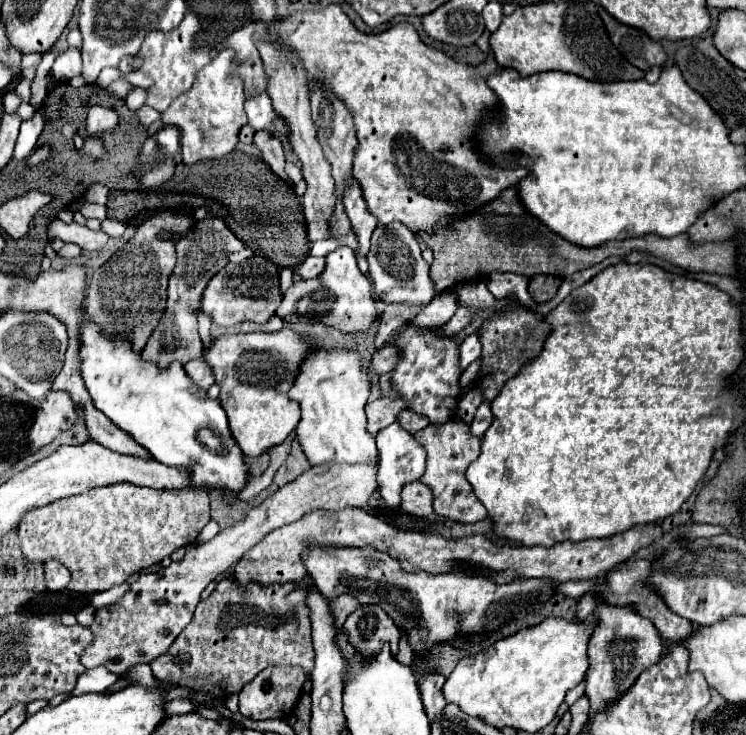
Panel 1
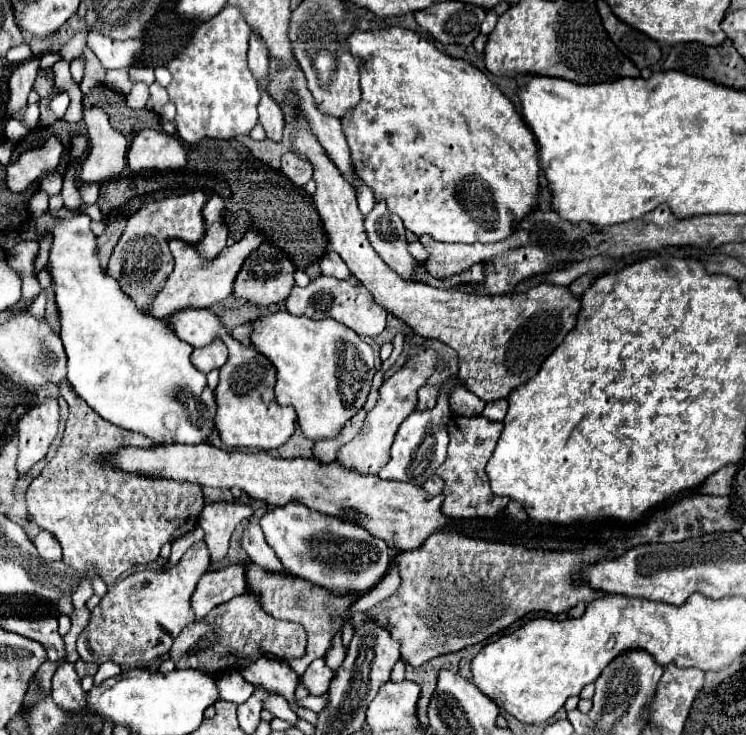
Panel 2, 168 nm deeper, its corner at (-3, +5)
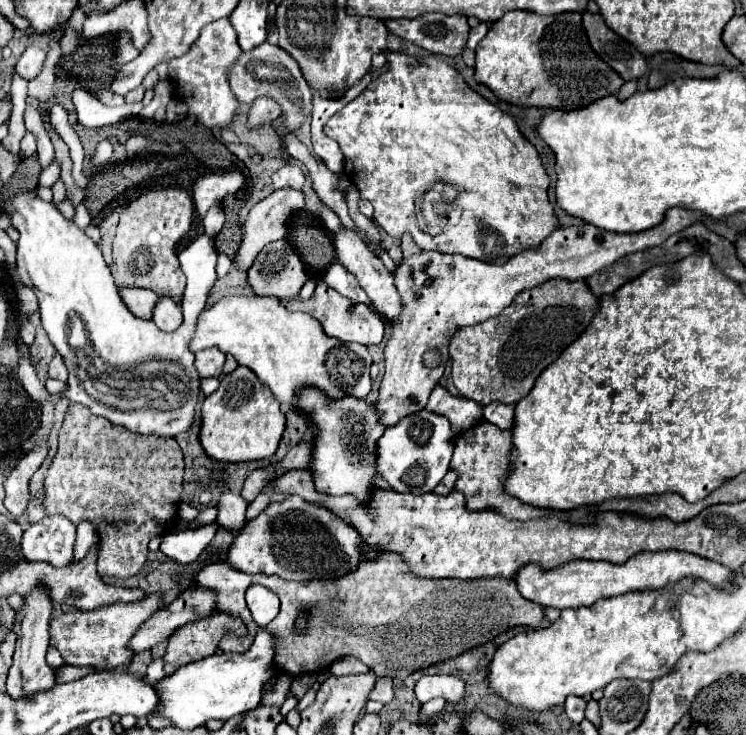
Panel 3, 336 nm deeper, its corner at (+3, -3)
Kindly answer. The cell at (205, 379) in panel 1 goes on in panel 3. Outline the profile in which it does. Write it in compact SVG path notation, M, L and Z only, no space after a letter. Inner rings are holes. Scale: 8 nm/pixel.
M215 347L195 353L195 367L199 377L219 377L223 371L223 363L225 363L225 353L221 353Z

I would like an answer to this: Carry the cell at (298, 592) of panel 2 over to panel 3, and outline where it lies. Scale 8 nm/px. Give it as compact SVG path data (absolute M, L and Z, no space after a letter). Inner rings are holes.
M383 553L373 561L363 561L359 569L339 577L339 581L285 581L263 573L241 573L229 563L209 563L197 573L193 585L213 591L213 613L227 613L229 617L241 619L249 635L239 637L235 633L225 633L219 641L223 651L249 649L255 631L259 630L245 603L245 591L253 583L271 589L281 599L281 611L267 629L277 635L277 669L291 675L319 673L335 659L355 655L369 665L377 677L405 679L417 669L483 645L509 627L537 627L543 621L543 607L521 597L513 579L485 577L473 581L435 581L415 577L399 553ZM301 605L313 607L311 627L307 633L291 633L297 621L297 607Z

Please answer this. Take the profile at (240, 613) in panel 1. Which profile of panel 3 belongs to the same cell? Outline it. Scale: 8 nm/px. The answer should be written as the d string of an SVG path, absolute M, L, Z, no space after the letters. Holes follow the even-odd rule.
M217 613L193 623L187 623L179 627L171 637L167 645L167 653L163 657L165 661L165 675L175 673L177 667L199 661L207 655L213 655L219 647L219 639L223 637L225 631L233 629L237 623L237 633L245 635L247 629L243 627L241 621L231 619L225 613Z

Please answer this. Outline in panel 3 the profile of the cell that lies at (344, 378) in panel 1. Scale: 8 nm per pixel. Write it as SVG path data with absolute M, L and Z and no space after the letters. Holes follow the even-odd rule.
M225 295L215 305L203 309L189 349L197 353L213 345L223 353L231 353L239 365L253 369L275 393L275 399L297 413L295 391L307 385L325 391L331 399L345 395L365 399L371 391L369 367L373 361L367 347L327 337L317 319L305 313L289 313L277 297Z

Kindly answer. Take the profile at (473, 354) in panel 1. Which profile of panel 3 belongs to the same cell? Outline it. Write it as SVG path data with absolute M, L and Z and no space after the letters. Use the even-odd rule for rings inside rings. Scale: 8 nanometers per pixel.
M421 409L403 417L403 421L395 423L393 427L385 429L377 449L377 469L381 477L397 493L411 493L411 495L431 493L449 471L453 445L455 435L451 431L447 417Z

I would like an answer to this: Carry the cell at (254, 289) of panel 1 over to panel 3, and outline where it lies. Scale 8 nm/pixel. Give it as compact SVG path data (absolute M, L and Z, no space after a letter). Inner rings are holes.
M287 237L265 245L249 269L251 289L257 295L273 295L281 301L295 299L305 281L307 269Z

